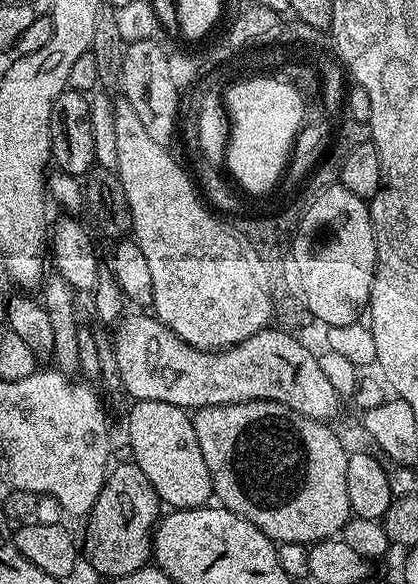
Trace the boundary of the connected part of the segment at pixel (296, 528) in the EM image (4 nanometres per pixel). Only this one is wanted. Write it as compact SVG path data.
M278 402L203 406L192 420L220 505L255 524L277 544L323 542L344 531L351 517L347 500L350 451L337 439L332 425L304 418Z

